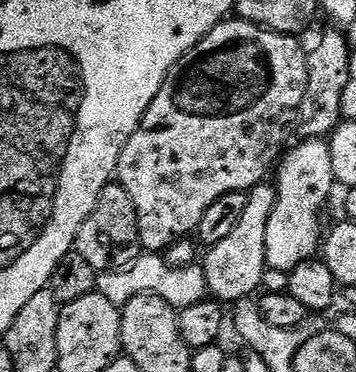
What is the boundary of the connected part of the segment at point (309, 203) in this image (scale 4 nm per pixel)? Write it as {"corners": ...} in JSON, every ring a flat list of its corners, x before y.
{"corners":[[307,138,299,143,303,144,296,143,277,165,277,175,273,180,277,202,273,214,269,216,269,230,265,232,265,258,268,269,288,274,297,266,301,266,303,260,316,255,321,244,319,219,322,218,323,207,331,196,331,187,336,187,337,184,327,140]]}

